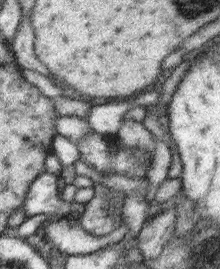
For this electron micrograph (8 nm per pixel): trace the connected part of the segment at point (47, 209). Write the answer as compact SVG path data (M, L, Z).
M44 173L31 183L23 204L28 217L58 214L68 216L69 219L81 219L87 209L86 203L64 201L59 194L57 177L56 174Z

